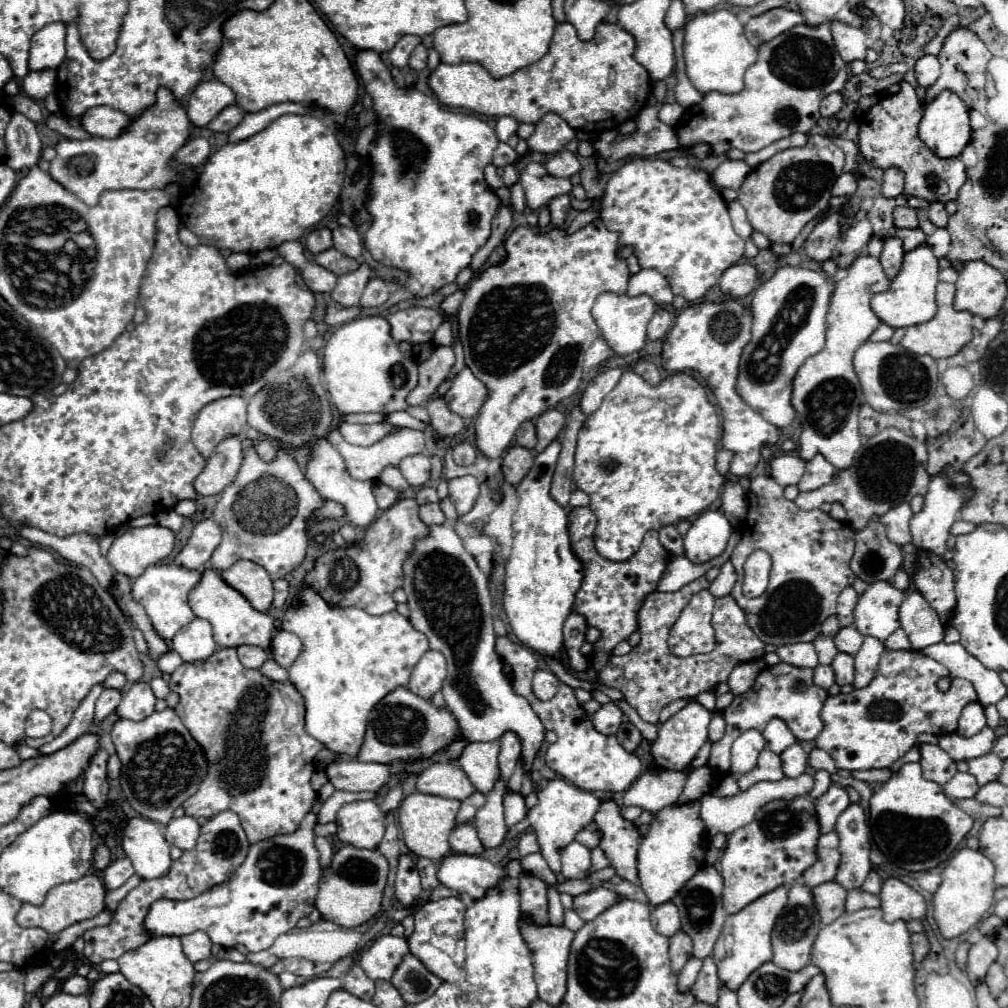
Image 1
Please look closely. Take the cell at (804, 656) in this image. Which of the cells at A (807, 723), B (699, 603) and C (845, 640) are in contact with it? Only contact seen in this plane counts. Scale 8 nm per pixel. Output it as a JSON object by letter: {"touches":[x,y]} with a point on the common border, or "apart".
{"A":{"touches":[796,665]},"B":"apart","C":"apart"}

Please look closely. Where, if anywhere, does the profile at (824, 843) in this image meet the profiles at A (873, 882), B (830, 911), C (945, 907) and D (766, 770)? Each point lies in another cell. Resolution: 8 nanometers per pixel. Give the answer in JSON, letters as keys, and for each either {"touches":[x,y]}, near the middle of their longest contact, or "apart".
{"A":"apart","B":{"touches":[822,883]},"C":"apart","D":"apart"}

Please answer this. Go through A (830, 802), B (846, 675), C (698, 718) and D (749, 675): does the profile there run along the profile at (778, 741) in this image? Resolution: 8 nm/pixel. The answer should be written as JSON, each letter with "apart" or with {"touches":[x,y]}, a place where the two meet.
{"A":"apart","B":"apart","C":"apart","D":"apart"}

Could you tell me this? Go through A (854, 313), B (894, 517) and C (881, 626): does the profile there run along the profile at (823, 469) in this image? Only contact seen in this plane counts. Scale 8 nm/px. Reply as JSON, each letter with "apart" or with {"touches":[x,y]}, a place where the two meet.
{"A":{"touches":[824,458]},"B":"apart","C":"apart"}

